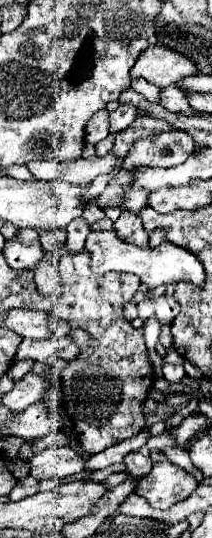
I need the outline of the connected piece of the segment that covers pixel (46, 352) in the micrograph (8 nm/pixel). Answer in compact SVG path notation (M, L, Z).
M47 338L47 340L24 339L16 352L16 359L31 359L35 362L47 362L51 356L55 356L59 350L67 348L71 344L71 338Z

